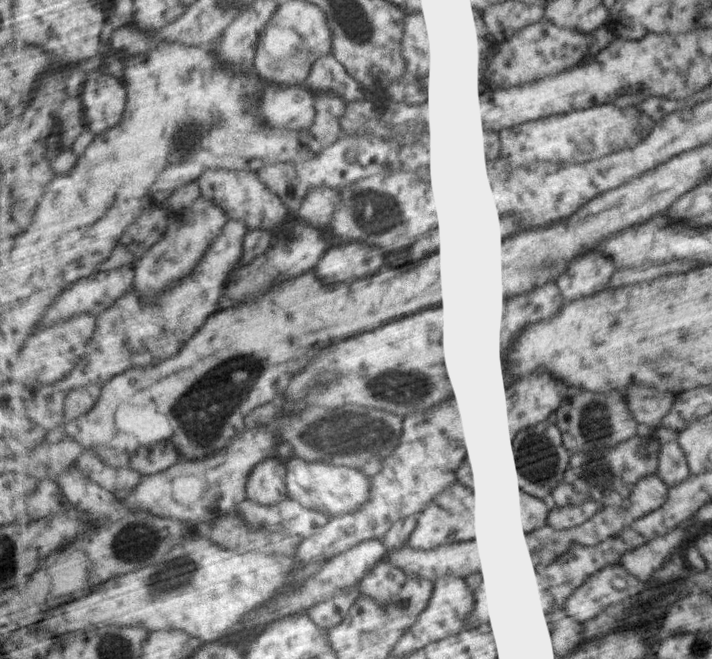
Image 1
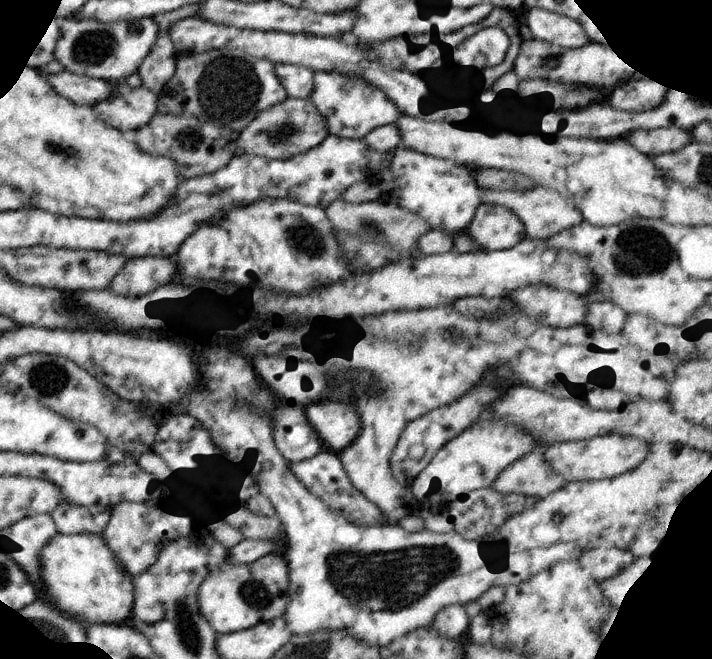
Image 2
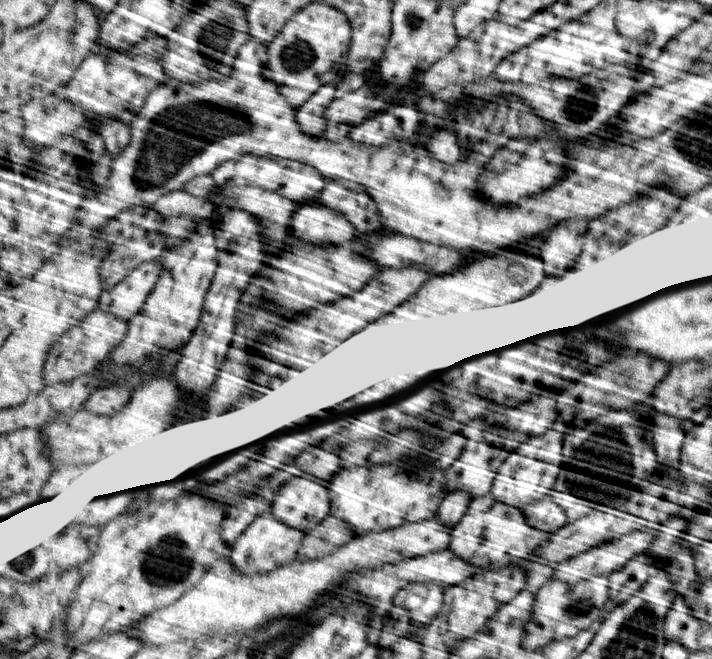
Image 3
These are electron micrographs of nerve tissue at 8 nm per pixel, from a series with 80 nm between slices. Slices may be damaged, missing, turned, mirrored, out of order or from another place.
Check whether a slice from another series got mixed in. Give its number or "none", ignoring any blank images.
none

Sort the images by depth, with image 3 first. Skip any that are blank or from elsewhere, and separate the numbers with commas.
3, 2, 1

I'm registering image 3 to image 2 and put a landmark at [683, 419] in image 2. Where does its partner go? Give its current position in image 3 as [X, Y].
[27, 423]

